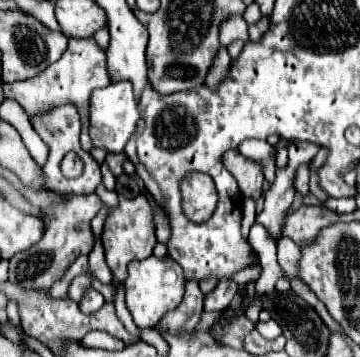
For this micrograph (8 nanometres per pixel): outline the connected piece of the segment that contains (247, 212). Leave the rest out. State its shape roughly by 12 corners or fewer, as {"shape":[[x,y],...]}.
{"shape":[[246,198],[243,203],[241,232],[248,237],[256,219],[255,201]]}

